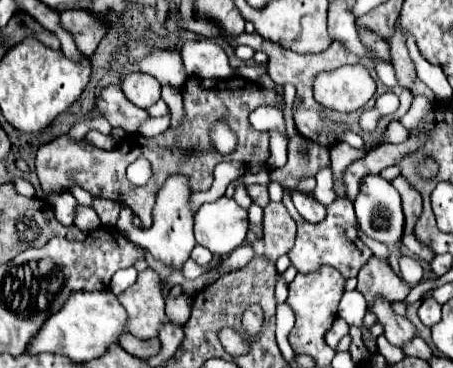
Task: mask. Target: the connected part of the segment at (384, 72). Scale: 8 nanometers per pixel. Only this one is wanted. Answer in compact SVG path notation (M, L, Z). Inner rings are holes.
M371 58L371 60L373 60L373 64L375 64L375 70L377 70L379 78L381 78L389 88L399 86L399 80L397 80L395 70L393 70L393 66L391 66L391 64L381 64L381 62L377 62L375 58Z

